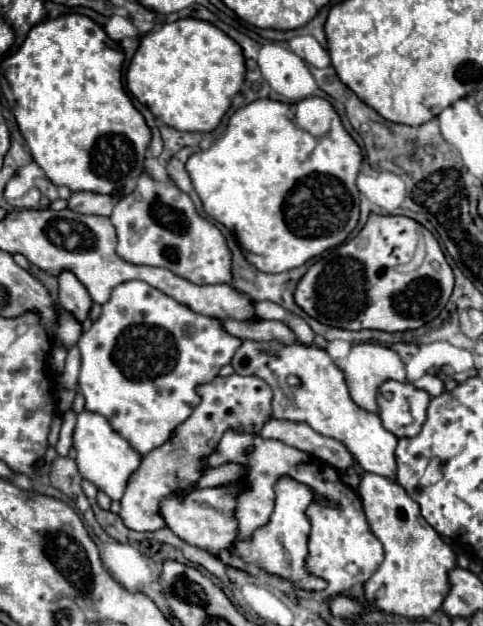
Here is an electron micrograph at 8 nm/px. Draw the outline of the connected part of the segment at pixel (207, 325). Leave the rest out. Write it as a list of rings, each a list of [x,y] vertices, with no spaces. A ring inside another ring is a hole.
[[[128,281],[118,285],[112,291],[112,297],[102,305],[100,317],[86,333],[82,333],[78,341],[78,349],[82,353],[78,385],[86,399],[86,411],[106,417],[120,437],[124,437],[140,455],[148,455],[192,415],[192,409],[200,403],[196,387],[212,381],[220,367],[232,361],[240,345],[242,339],[230,335],[222,327],[220,319],[194,313],[186,305],[174,301],[144,281]]]

